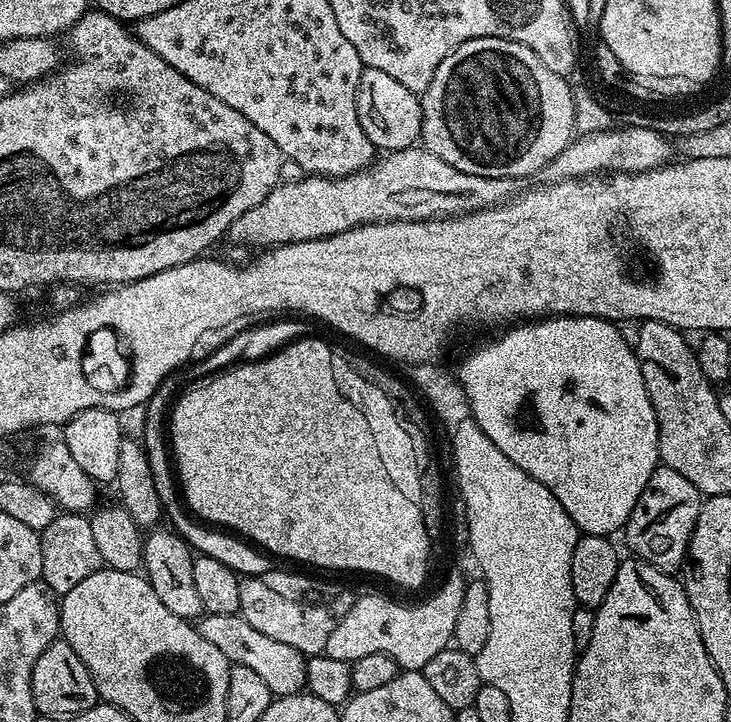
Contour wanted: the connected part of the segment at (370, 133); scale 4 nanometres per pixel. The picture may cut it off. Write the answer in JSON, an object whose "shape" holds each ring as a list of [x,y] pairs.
{"shape":[[[365,68],[362,78],[358,82],[358,122],[362,122],[362,130],[366,130],[366,136],[378,150],[385,153],[401,152],[403,148],[413,147],[420,140],[422,130],[422,106],[420,96],[417,93],[406,90],[398,78],[390,78],[390,74],[382,74],[382,70]]]}

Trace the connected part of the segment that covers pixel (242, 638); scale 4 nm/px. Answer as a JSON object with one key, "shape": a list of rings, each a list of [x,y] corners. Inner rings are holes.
{"shape":[[[205,614],[199,617],[198,627],[202,638],[206,638],[206,642],[211,642],[213,646],[218,646],[218,650],[226,654],[232,665],[247,666],[257,672],[262,677],[262,682],[270,686],[273,697],[295,696],[297,692],[305,691],[307,659],[303,652],[294,650],[294,646],[286,646],[286,642],[278,642],[275,638],[254,630],[254,626],[250,626],[250,622],[246,622],[239,614]]]}

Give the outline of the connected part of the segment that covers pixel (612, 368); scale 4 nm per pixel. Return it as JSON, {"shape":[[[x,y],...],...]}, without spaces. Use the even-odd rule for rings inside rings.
{"shape":[[[550,316],[547,318],[536,318],[531,322],[520,322],[515,326],[509,327],[507,330],[501,331],[504,333],[497,340],[492,340],[489,344],[484,344],[481,348],[474,349],[461,362],[460,374],[458,373],[458,380],[463,385],[465,397],[468,399],[467,411],[470,413],[471,419],[475,420],[476,425],[482,430],[482,434],[486,434],[486,438],[490,438],[490,442],[494,442],[494,446],[498,446],[498,450],[502,450],[502,454],[506,454],[506,458],[510,458],[510,462],[514,462],[514,466],[526,470],[526,474],[530,474],[535,480],[542,482],[542,486],[546,486],[546,490],[550,490],[554,494],[554,498],[558,498],[558,502],[562,502],[562,510],[566,510],[566,514],[570,514],[570,518],[576,523],[581,533],[589,536],[611,537],[613,535],[612,532],[619,533],[623,529],[624,523],[630,518],[630,510],[634,510],[634,506],[638,502],[642,490],[646,490],[646,482],[650,482],[650,474],[654,474],[654,470],[658,467],[657,448],[659,446],[659,428],[658,422],[655,420],[654,406],[651,405],[650,395],[647,394],[639,358],[635,354],[633,345],[629,341],[627,344],[624,341],[623,334],[616,328],[619,327],[613,321],[603,320],[597,316]]]}

